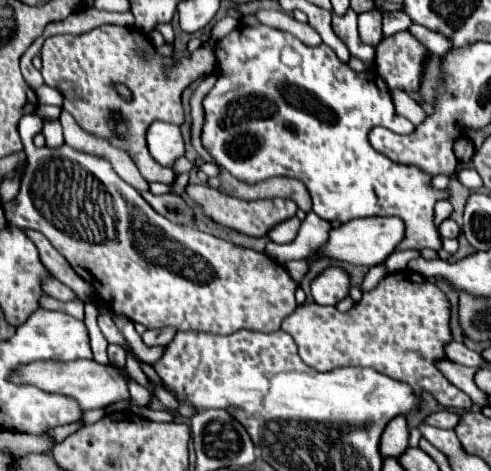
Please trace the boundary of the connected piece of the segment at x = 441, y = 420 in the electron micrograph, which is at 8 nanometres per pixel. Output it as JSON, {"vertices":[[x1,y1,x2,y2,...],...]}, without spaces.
{"vertices":[[437,411,437,413,431,413,429,417,423,419,423,423,427,425,433,425,433,427,441,427,441,429,453,429,457,425,457,419,459,419,459,413,453,413,453,411]]}

